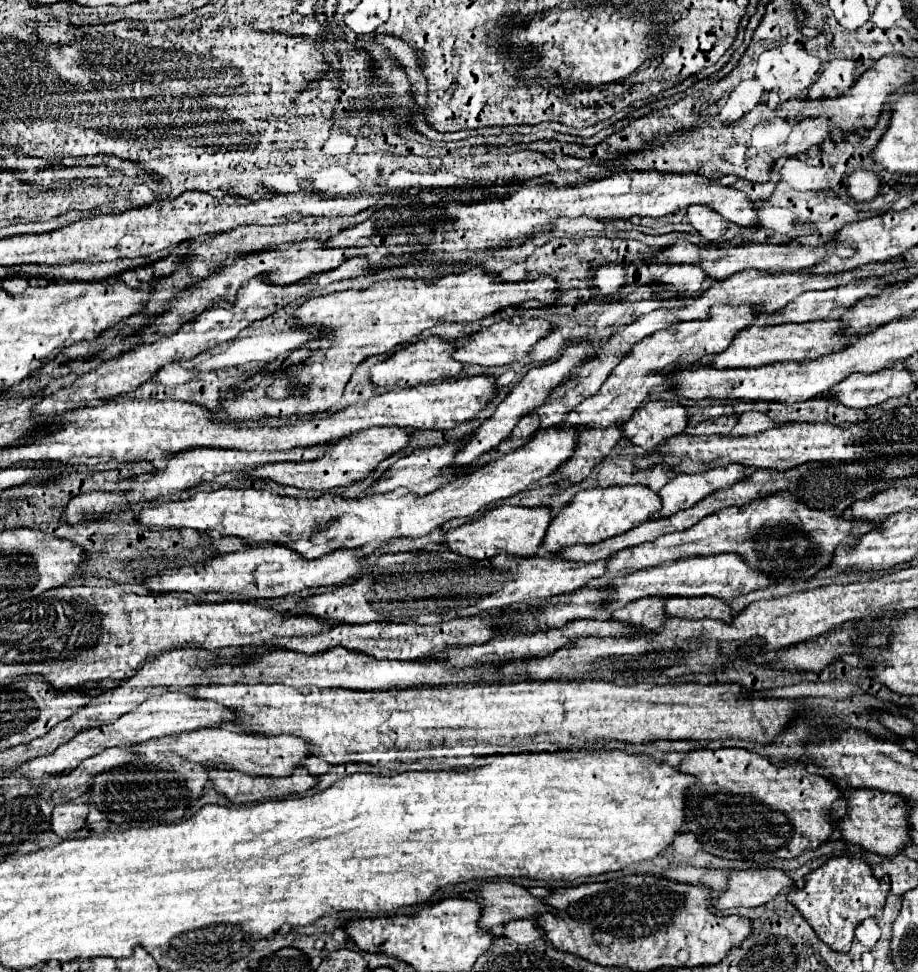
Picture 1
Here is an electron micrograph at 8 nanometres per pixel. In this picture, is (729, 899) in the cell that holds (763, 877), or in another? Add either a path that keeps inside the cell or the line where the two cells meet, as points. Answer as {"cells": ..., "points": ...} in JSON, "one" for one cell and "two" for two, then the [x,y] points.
{"cells":"one","points":[[747,891]]}

